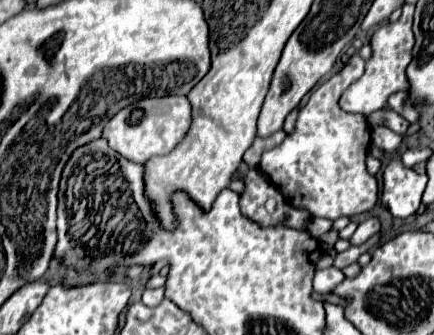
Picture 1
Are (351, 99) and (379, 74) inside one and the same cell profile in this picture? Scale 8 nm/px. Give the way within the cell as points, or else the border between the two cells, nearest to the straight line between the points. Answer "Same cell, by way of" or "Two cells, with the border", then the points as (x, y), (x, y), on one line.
Same cell, by way of (364, 84)

